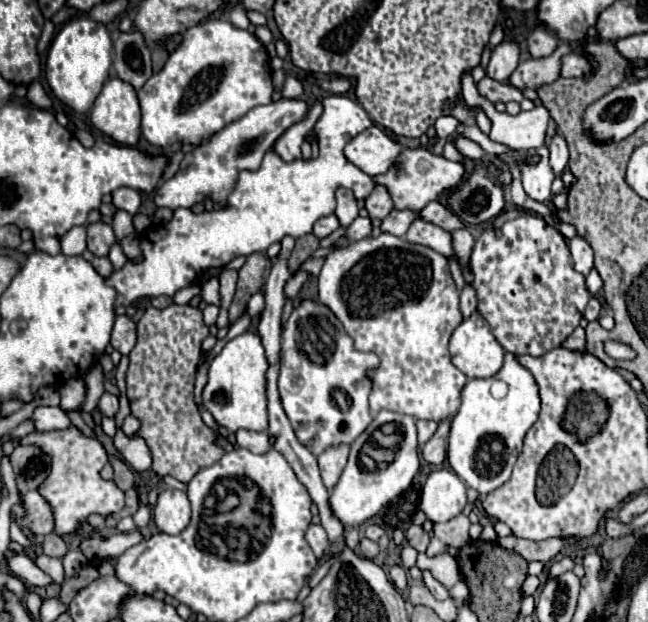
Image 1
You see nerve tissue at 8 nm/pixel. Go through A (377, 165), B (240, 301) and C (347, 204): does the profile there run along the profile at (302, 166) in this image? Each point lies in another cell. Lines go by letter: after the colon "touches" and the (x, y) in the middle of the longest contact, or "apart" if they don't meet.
A: touches (352, 162)
B: touches (254, 252)
C: touches (336, 191)

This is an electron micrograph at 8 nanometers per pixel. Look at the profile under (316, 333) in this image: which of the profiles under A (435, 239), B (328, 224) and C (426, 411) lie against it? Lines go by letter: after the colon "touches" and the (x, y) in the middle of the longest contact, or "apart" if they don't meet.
A: apart
B: apart
C: touches (357, 350)

